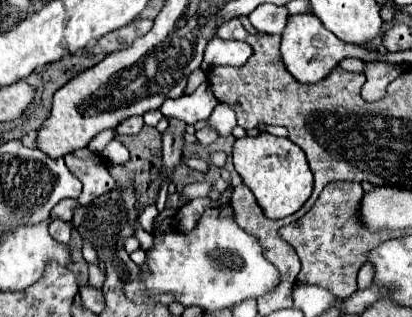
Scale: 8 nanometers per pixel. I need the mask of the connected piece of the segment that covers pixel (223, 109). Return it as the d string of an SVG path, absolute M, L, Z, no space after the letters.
M217 103L217 107L213 109L213 113L211 113L209 121L195 123L195 127L197 127L197 129L201 129L201 127L205 127L205 125L213 125L213 127L219 131L219 135L221 135L221 137L227 137L227 135L231 135L233 127L237 125L235 111L233 111L229 105L225 105L225 103Z

